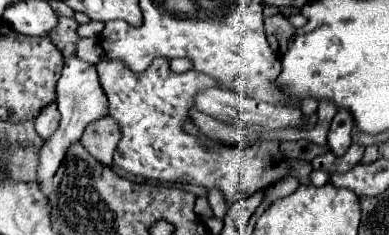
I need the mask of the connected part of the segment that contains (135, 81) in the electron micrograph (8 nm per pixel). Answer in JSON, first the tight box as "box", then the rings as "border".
{"box":[96,60,312,202],"border":[[[102,60],[96,64],[96,70],[100,74],[100,86],[108,98],[108,116],[116,120],[120,126],[120,142],[114,152],[114,166],[122,168],[134,176],[142,176],[148,180],[164,180],[164,182],[188,182],[188,184],[200,184],[204,188],[218,188],[224,192],[226,202],[236,202],[238,198],[248,198],[258,190],[264,190],[278,180],[282,180],[288,172],[292,176],[298,176],[302,184],[308,184],[308,174],[312,172],[310,162],[304,160],[286,160],[282,152],[278,150],[278,142],[258,142],[258,144],[242,144],[242,146],[224,146],[222,150],[208,150],[198,140],[182,130],[184,120],[188,118],[188,108],[192,108],[194,94],[198,90],[216,86],[216,82],[196,70],[188,70],[182,74],[174,74],[168,68],[168,60],[154,60],[152,66],[142,72],[134,74],[130,72],[122,62],[118,60]]]}

